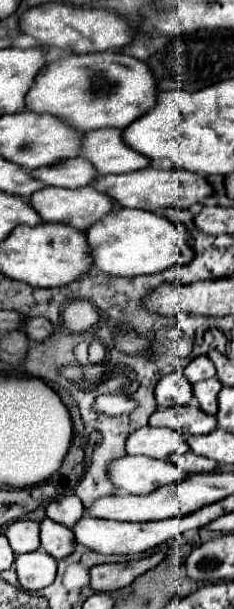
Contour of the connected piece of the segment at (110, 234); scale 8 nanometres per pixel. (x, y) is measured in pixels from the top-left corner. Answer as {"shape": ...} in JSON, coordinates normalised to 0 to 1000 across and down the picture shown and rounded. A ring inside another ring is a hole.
{"shape":[[[496,342],[487,351],[436,358],[436,365],[402,368],[393,378],[368,378],[402,437],[453,450],[487,453],[598,453],[598,450],[675,450],[726,437],[795,437],[838,424],[838,414],[812,404],[812,384],[769,378],[709,355],[564,345],[564,342]]]}

